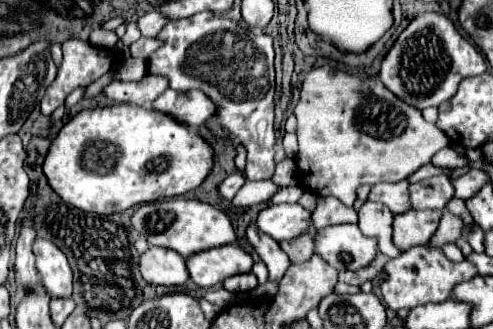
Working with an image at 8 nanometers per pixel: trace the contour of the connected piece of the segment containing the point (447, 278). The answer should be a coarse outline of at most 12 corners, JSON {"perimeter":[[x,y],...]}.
{"perimeter":[[413,247],[385,265],[387,307],[399,311],[451,299],[473,279],[469,261]]}

